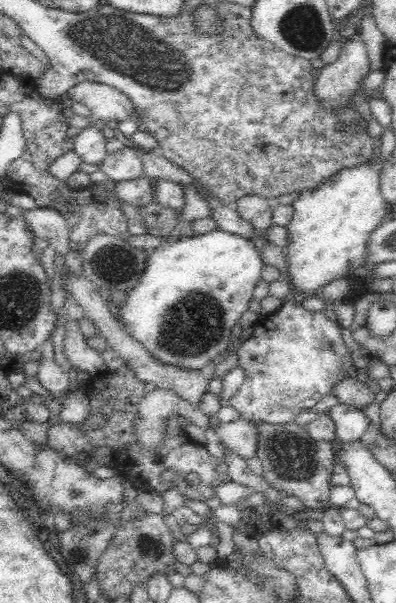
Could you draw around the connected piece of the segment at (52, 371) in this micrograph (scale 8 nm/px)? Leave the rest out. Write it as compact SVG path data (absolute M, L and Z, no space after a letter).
M50 337L44 339L39 345L41 349L40 366L36 375L44 389L56 396L64 395L69 391L70 379L68 373L65 373L62 367L56 362L54 357L54 344Z

